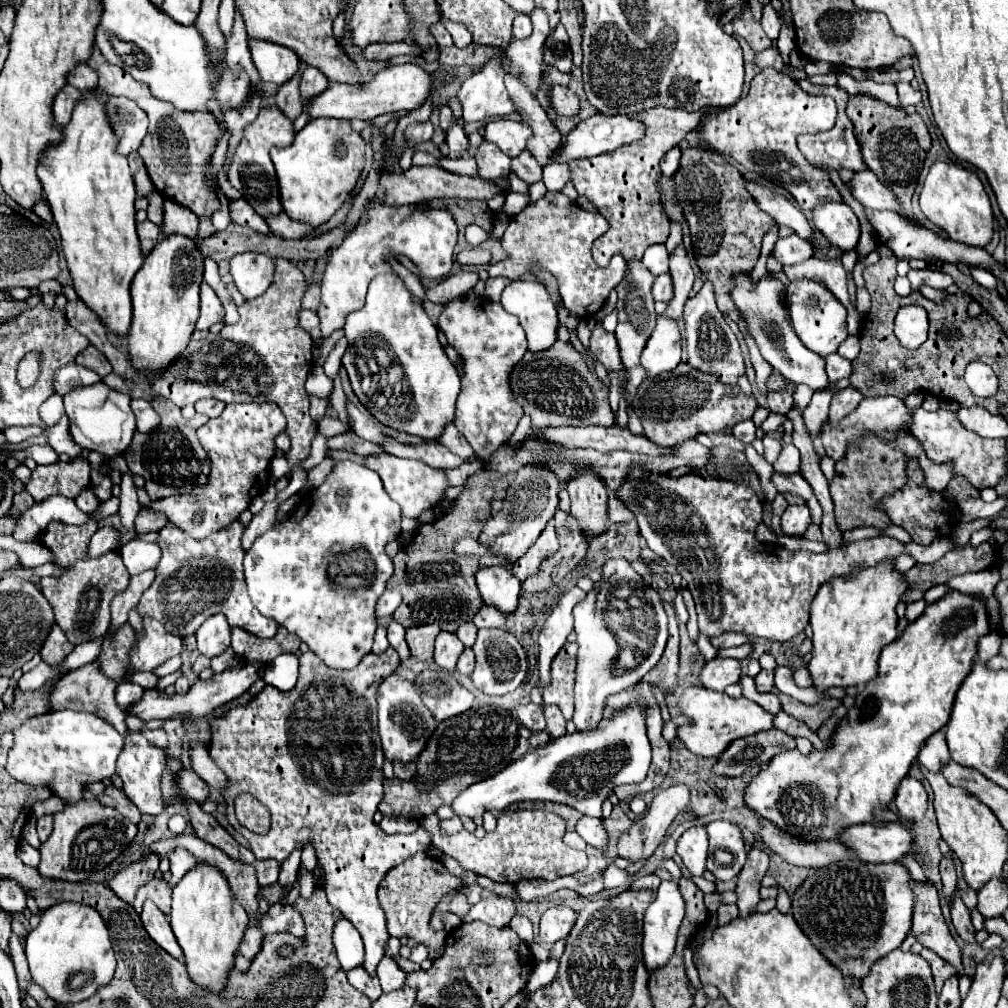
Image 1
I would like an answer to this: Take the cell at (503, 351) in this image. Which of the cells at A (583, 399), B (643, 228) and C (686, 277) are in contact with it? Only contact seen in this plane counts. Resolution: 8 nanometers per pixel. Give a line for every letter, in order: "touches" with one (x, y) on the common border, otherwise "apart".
A: touches (510, 385)
B: apart
C: apart

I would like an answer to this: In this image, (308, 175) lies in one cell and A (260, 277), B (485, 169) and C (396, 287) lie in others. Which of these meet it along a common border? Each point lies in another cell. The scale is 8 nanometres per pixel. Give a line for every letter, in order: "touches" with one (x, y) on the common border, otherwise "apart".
A: apart
B: apart
C: apart

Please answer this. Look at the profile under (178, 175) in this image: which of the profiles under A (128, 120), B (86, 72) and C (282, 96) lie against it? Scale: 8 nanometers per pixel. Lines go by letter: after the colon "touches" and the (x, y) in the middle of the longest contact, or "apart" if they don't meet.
A: touches (139, 107)
B: touches (96, 74)
C: apart

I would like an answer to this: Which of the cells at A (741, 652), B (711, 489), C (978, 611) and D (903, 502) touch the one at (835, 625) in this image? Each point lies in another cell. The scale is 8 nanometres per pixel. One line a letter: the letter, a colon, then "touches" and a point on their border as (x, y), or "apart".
A: apart
B: touches (840, 577)
C: touches (878, 660)
D: apart

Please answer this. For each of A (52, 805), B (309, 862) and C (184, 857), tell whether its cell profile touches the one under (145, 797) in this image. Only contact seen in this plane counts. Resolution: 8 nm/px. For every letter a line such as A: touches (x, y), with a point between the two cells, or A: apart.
A: apart
B: apart
C: apart

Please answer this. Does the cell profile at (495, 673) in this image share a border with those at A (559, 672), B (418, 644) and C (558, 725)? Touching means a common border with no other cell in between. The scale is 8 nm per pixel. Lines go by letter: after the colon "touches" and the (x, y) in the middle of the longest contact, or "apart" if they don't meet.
A: apart
B: apart
C: apart

